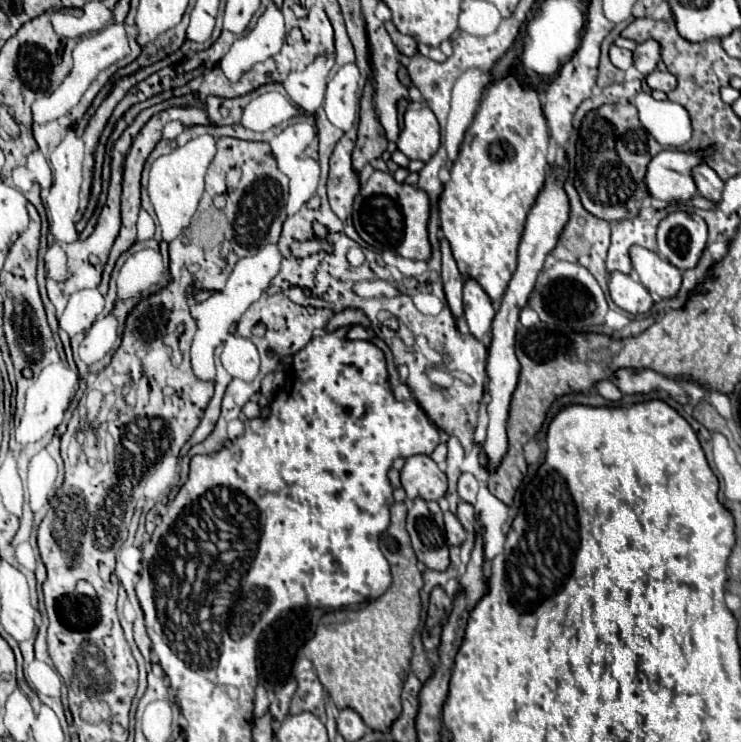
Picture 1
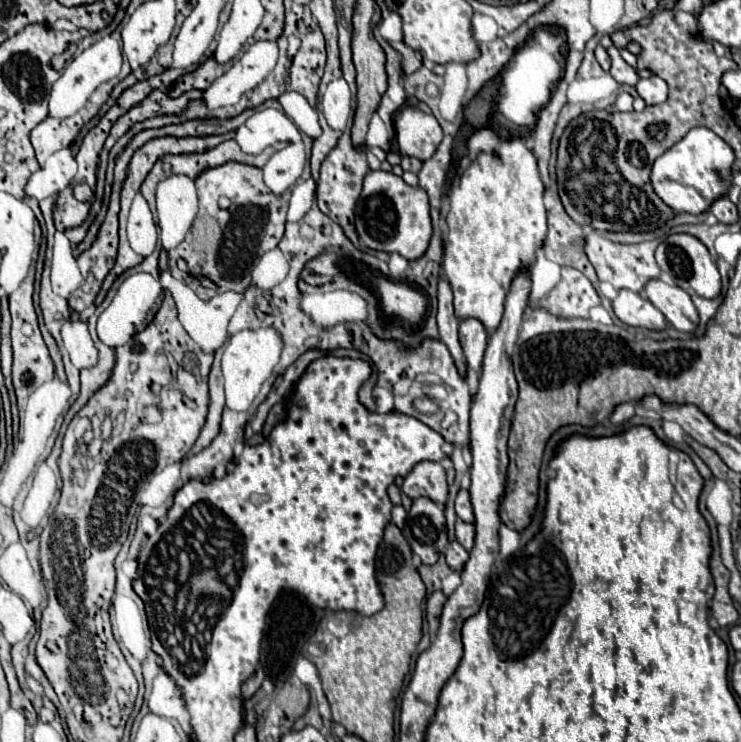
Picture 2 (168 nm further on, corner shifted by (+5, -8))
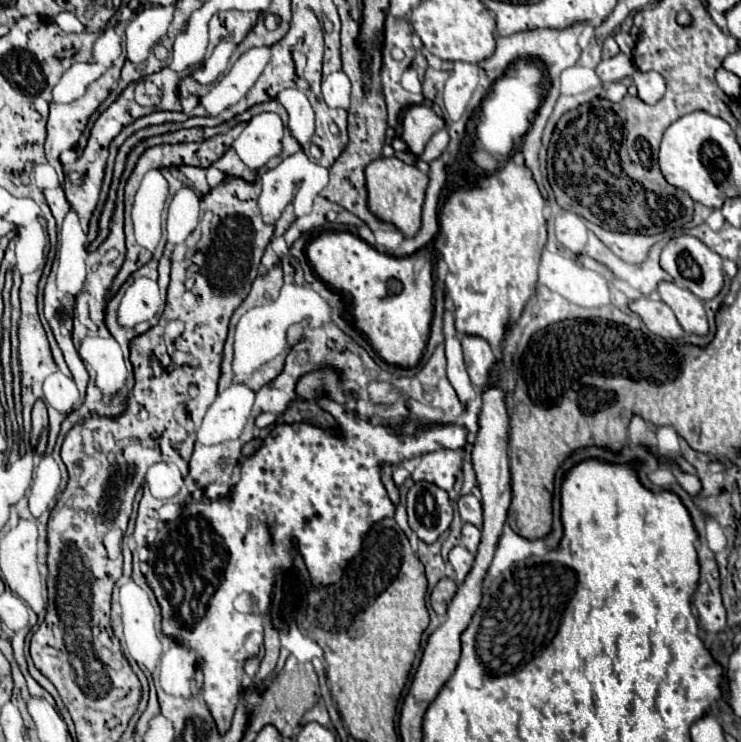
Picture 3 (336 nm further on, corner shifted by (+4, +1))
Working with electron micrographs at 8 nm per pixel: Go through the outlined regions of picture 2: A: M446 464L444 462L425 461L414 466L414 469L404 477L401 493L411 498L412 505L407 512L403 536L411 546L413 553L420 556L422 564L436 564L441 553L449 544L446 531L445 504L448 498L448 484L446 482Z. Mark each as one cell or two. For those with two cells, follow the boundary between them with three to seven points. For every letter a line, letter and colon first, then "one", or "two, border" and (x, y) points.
A: two, border (413, 501), (420, 496), (429, 497), (443, 508)

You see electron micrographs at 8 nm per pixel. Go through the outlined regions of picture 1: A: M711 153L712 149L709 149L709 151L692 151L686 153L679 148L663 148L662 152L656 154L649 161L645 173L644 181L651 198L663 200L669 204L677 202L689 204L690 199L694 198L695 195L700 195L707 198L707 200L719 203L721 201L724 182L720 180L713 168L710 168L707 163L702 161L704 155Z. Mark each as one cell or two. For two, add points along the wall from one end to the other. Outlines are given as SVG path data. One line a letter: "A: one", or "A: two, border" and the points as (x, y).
A: two, border (702, 162), (697, 163), (690, 170), (690, 175), (698, 194)

